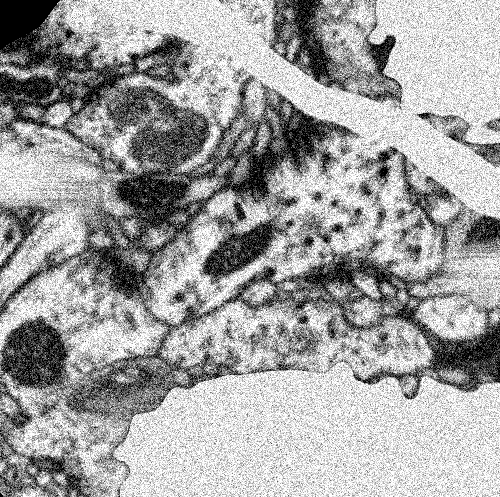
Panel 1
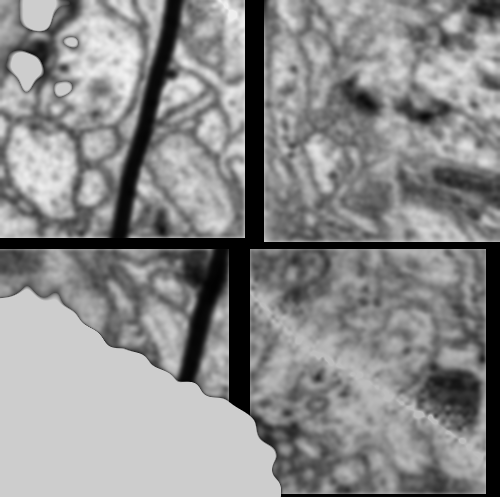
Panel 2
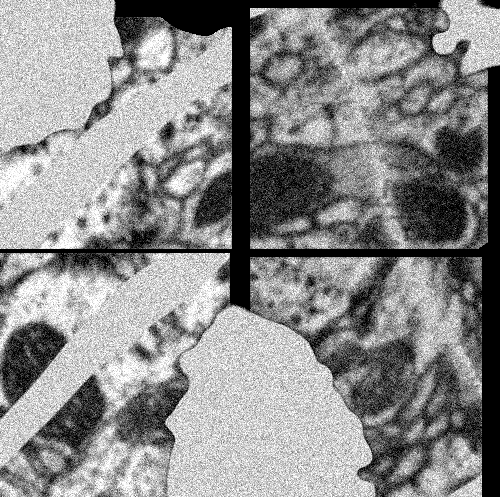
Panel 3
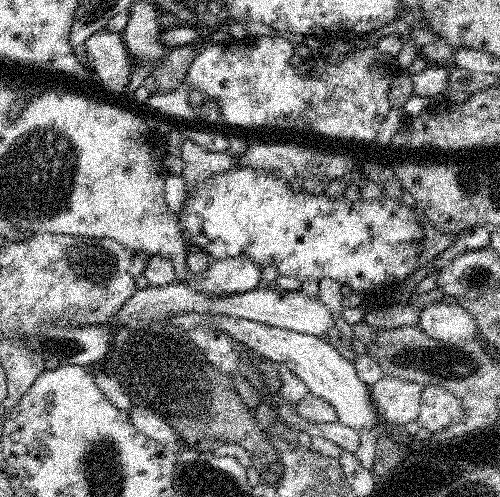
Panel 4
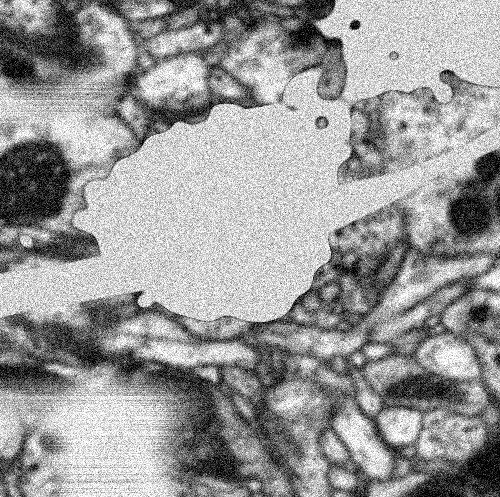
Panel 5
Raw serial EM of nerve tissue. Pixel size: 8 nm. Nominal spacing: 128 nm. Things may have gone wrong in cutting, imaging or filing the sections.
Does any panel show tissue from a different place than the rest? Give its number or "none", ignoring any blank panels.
2

